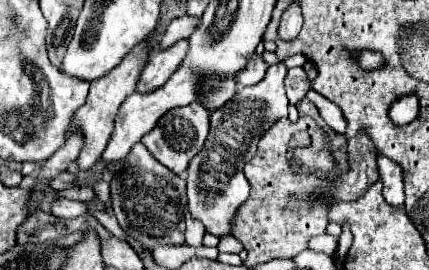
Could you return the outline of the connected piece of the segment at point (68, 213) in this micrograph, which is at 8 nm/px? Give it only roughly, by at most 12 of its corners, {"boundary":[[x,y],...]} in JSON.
{"boundary":[[58,199],[52,213],[64,219],[86,215],[84,201]]}

